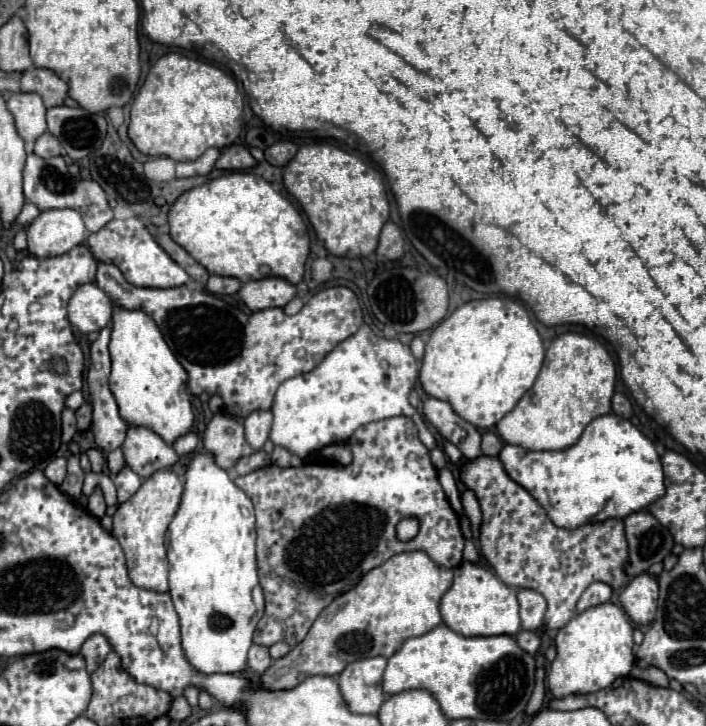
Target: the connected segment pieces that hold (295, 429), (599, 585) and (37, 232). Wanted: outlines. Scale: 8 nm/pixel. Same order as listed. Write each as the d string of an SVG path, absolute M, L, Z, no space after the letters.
M363 324L355 336L335 346L315 370L289 378L277 388L271 406L273 426L269 438L275 446L283 446L301 460L309 460L305 458L309 450L319 450L341 438L349 440L363 424L407 416L413 418L419 430L419 440L431 450L437 446L437 440L419 412L409 404L409 392L413 390L417 376L419 362L413 358L407 344L379 338L367 324Z
M593 582L593 584L583 592L583 596L579 598L579 602L577 602L577 606L575 606L575 612L581 614L581 612L585 612L587 608L605 604L605 602L611 600L611 594L613 594L611 586L607 586L607 584L603 584L603 582Z
M45 210L27 228L27 250L37 258L59 256L85 240L85 224L77 210Z

